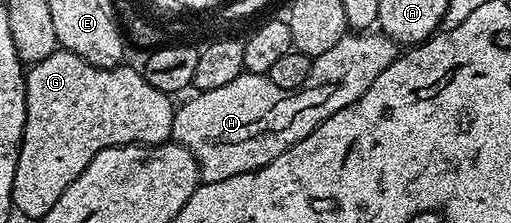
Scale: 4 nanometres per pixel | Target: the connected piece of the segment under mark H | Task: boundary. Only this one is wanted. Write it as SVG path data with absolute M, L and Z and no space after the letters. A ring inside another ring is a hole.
M368 30L363 34L345 35L341 43L330 46L326 54L315 57L310 70L310 78L306 78L299 92L284 92L278 86L274 86L274 82L270 82L267 75L243 71L226 86L205 92L197 91L184 105L179 105L174 114L171 139L177 144L186 146L190 154L194 154L200 167L200 179L203 183L222 182L222 178L234 178L234 174L253 172L274 162L274 158L290 150L290 146L302 142L302 138L306 138L319 124L326 122L330 114L338 114L338 110L362 98L362 94L370 90L370 82L378 78L378 74L372 72L372 56L376 56L376 62L384 62L386 66L390 66L396 60L397 55L396 41L379 31Z

